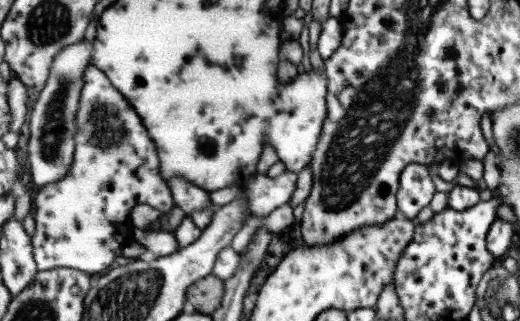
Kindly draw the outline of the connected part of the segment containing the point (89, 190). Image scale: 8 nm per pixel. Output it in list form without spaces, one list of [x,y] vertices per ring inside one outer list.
[[[94,65],[86,70],[84,89],[76,114],[76,151],[73,165],[67,177],[48,186],[40,186],[33,201],[33,216],[36,223],[33,235],[33,251],[39,271],[70,267],[90,274],[108,271],[114,259],[122,256],[122,250],[134,241],[132,209],[146,203],[162,213],[170,213],[177,206],[171,187],[163,179],[158,159],[158,147],[148,137],[140,115],[124,99],[124,95],[112,85],[104,71]]]

